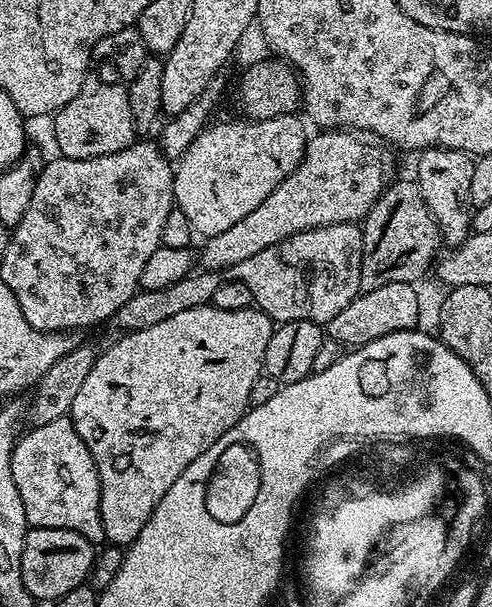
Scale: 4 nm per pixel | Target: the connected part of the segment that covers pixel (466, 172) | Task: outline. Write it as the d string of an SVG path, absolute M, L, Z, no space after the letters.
M425 148L416 160L414 179L430 214L434 218L440 239L455 246L468 239L472 232L474 205L470 198L470 181L474 179L473 157L453 148Z

